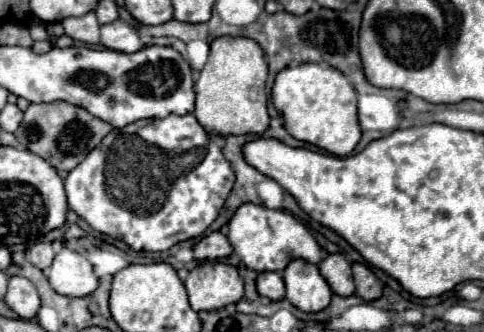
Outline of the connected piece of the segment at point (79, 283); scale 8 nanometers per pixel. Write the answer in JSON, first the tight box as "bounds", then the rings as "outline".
{"bounds":[46,247,98,297],"outline":[[[62,247],[52,265],[46,269],[52,289],[66,297],[86,297],[98,287],[98,277],[92,263],[78,251]]]}

